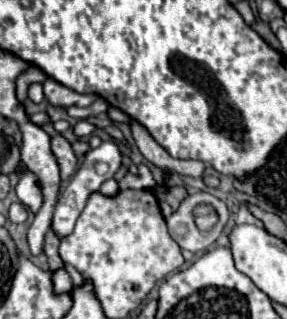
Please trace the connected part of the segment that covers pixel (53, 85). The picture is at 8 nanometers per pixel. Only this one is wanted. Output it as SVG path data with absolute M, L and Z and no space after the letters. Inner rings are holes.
M48 78L42 86L44 86L44 98L48 100L48 104L52 104L56 108L70 108L80 99L78 92L62 86L60 82L56 82L52 78Z

